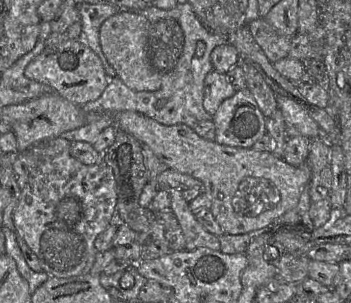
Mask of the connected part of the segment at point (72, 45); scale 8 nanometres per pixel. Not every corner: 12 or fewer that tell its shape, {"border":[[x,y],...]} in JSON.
{"border":[[83,39],[43,49],[25,76],[84,106],[109,78]]}

